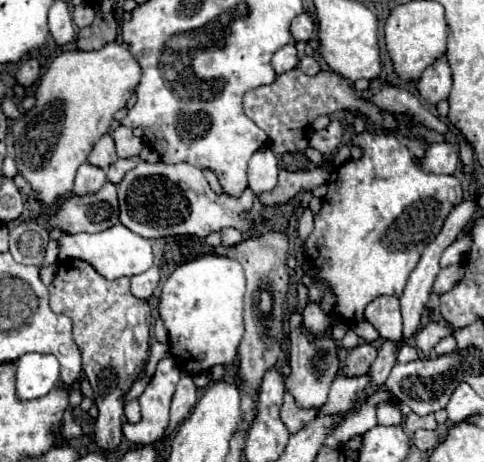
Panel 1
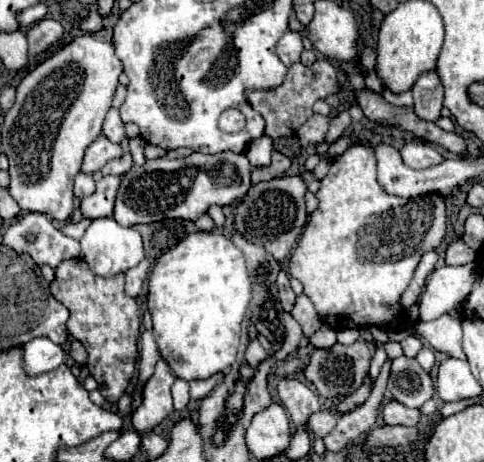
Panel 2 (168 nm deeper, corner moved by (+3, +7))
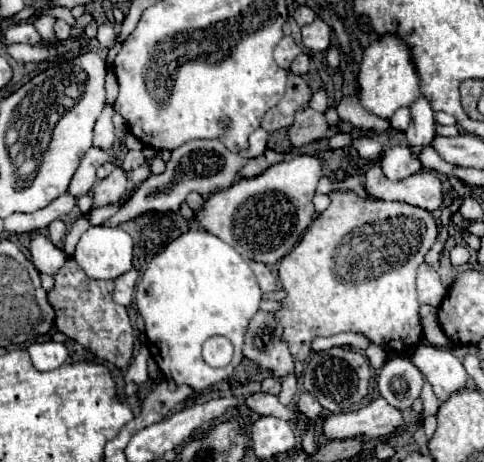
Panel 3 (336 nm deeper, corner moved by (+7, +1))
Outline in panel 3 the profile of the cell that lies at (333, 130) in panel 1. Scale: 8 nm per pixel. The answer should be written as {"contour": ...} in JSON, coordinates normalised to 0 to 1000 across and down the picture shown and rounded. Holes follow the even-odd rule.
{"contour":[[[634,229],[630,238],[610,247],[610,264],[597,277],[597,299],[601,299],[601,312],[618,320],[618,316],[630,316],[634,307],[671,299],[676,281],[680,281],[680,268],[671,251]]]}

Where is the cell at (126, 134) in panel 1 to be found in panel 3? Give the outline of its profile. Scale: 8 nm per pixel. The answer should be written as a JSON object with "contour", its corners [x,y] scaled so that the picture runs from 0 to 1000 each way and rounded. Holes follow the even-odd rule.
{"contour":[[[217,229],[213,247],[200,255],[196,264],[196,286],[192,286],[192,316],[209,320],[209,325],[225,325],[242,299],[233,264],[229,264],[229,247],[233,247],[233,229]]]}

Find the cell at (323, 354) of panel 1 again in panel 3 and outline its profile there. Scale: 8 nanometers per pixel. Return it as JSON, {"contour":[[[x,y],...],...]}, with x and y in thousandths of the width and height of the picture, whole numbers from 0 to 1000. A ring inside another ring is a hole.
{"contour":[[[514,567],[514,576],[523,580],[531,606],[535,606],[535,619],[543,632],[564,632],[572,628],[572,597],[568,589],[552,576],[552,571],[539,571],[539,567]]]}

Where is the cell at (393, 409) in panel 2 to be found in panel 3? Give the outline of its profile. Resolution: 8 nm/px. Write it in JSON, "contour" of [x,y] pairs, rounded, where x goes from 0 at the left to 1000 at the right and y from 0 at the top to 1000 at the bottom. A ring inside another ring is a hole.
{"contour":[[[779,861],[746,887],[688,896],[667,909],[667,939],[680,952],[713,952],[738,944],[800,948],[833,922],[833,900],[795,861]]]}

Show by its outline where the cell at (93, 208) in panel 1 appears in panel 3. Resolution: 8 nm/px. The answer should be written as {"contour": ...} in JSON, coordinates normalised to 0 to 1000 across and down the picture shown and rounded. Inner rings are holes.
{"contour":[[[238,364],[221,385],[213,385],[209,394],[200,394],[192,403],[192,450],[205,450],[205,446],[217,446],[217,442],[229,442],[229,437],[242,437],[258,411],[267,403],[267,390],[254,372],[254,364]]]}

